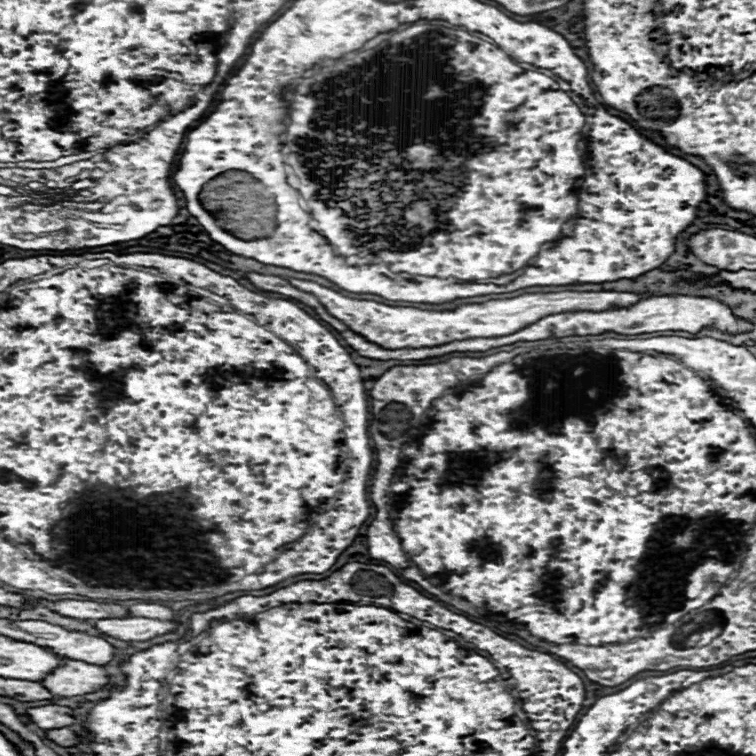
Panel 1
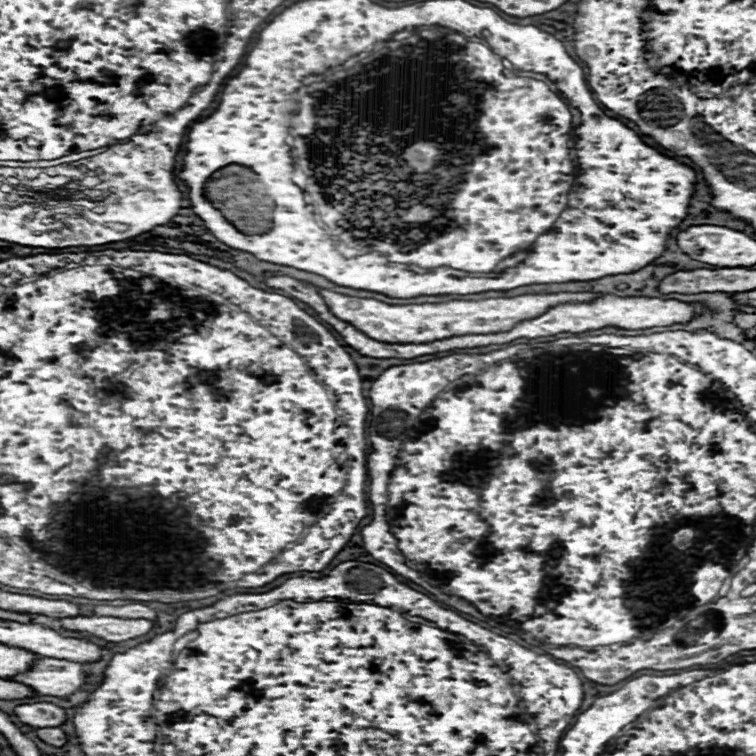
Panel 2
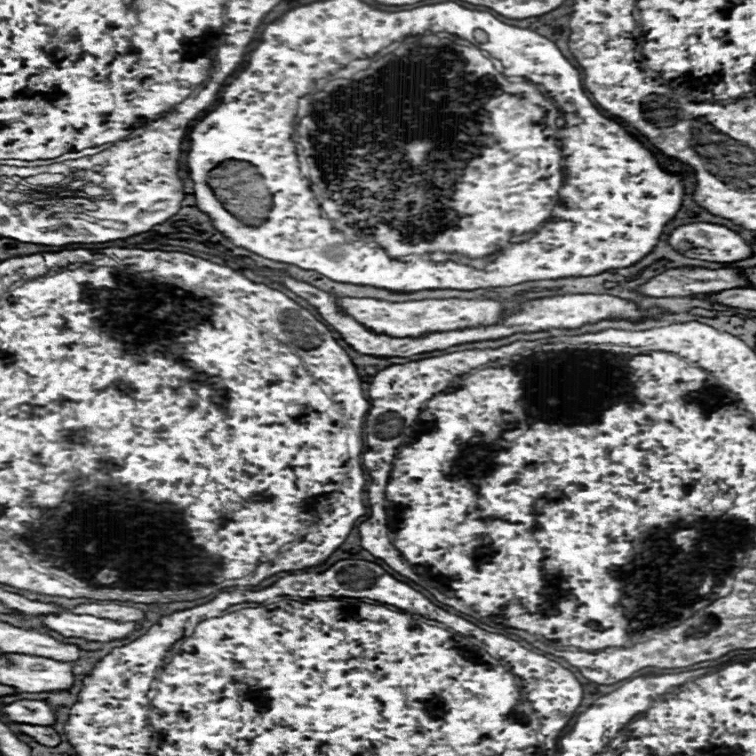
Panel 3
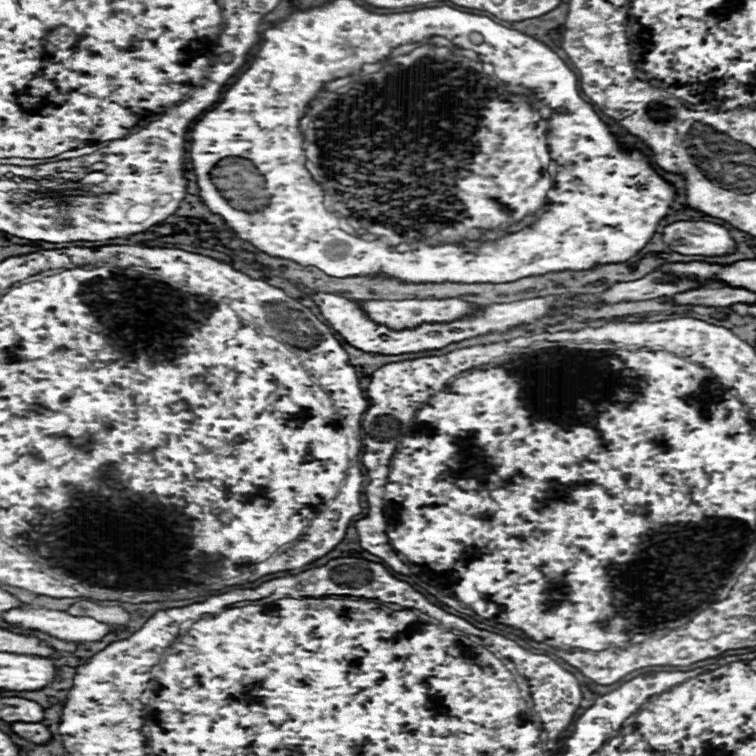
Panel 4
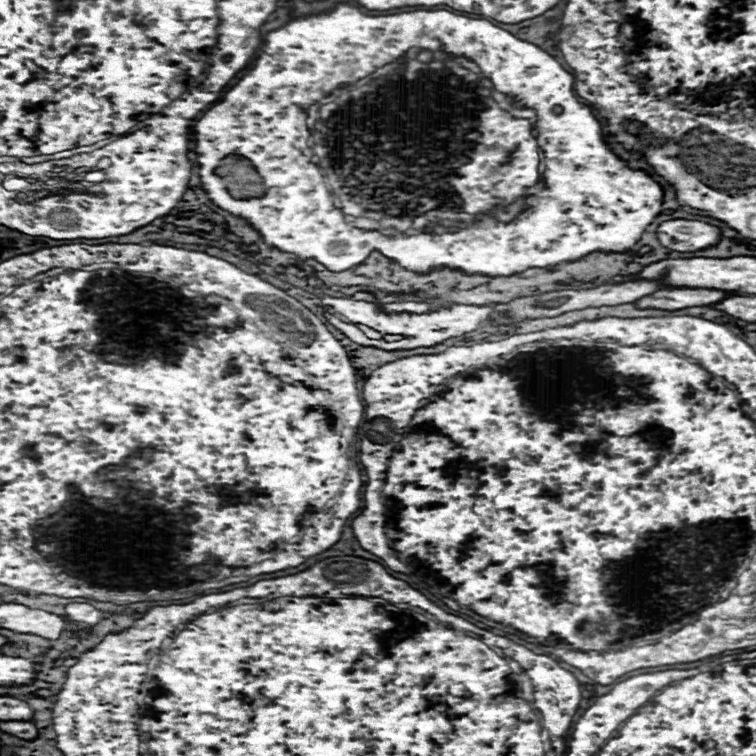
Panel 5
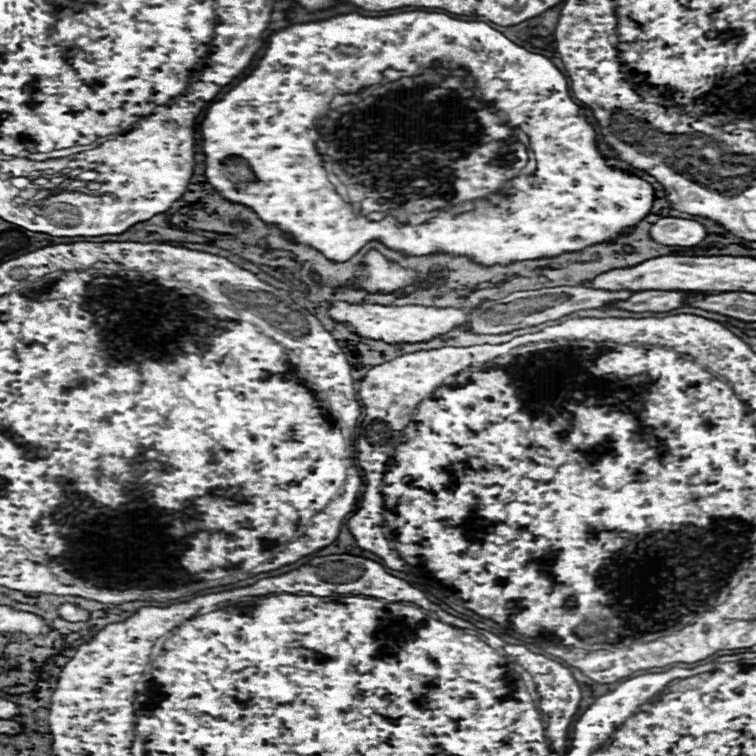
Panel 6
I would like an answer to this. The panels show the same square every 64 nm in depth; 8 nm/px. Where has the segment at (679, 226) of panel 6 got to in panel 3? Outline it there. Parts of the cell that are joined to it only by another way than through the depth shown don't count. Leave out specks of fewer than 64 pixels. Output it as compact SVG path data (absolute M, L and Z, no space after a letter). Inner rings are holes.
M708 222L684 224L670 234L674 250L688 258L706 262L740 262L752 256L752 244L746 242L738 232Z

